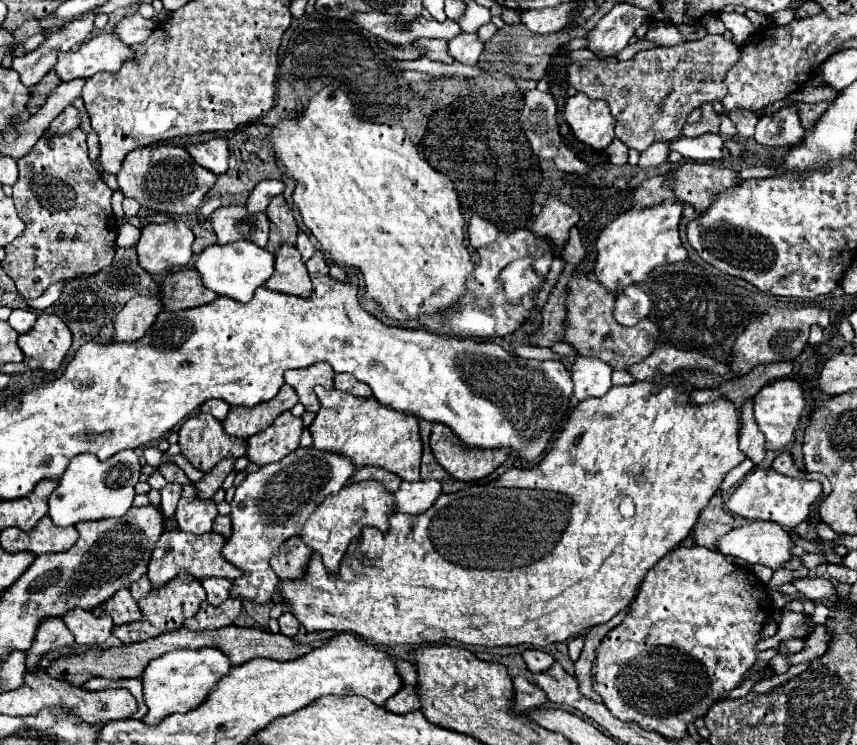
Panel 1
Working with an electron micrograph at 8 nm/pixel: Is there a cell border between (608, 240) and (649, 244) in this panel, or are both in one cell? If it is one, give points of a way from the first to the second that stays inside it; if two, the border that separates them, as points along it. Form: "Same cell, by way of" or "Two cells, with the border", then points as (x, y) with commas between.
Same cell, by way of (622, 238)

